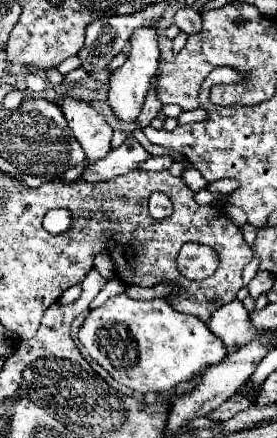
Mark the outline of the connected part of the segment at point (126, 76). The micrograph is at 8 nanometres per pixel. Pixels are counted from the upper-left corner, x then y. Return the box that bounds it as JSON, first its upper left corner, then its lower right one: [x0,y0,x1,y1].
[108,23,158,121]

